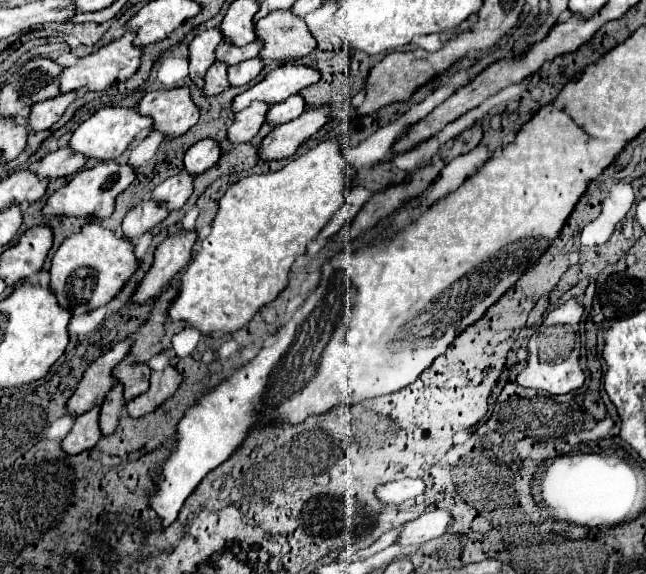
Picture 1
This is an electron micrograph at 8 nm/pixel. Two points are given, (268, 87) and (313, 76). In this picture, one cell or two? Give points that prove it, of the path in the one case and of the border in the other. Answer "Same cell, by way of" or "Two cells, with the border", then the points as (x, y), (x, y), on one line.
Same cell, by way of (290, 77)

